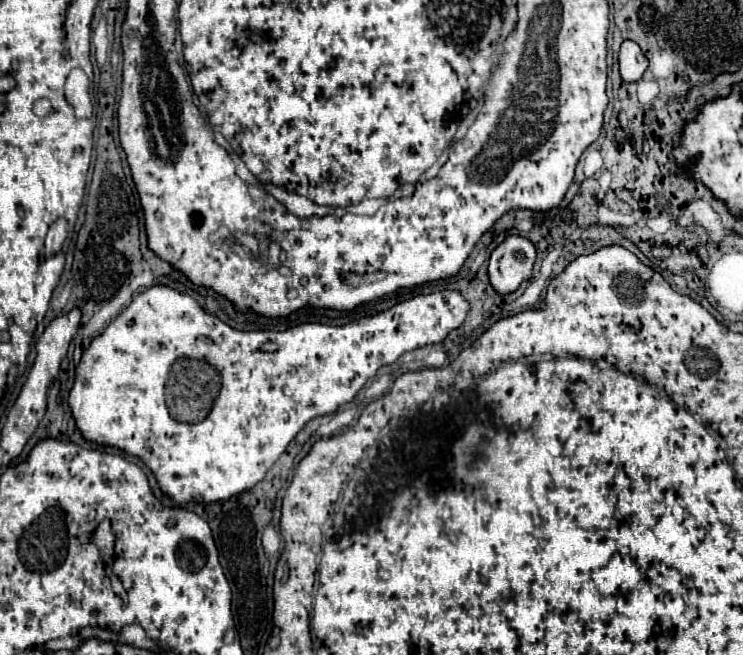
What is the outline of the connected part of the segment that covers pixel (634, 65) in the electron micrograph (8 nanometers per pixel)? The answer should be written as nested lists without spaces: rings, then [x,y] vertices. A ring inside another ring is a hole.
[[[624,41],[620,47],[620,75],[626,83],[636,83],[642,79],[648,67],[648,59],[640,45],[634,41]]]

